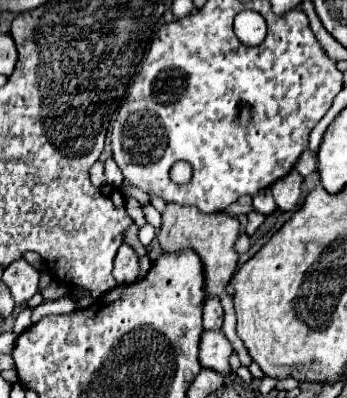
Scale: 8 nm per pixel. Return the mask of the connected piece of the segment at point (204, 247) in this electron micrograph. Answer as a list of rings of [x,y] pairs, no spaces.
[[[168,204],[166,210],[162,212],[162,228],[160,228],[158,240],[160,240],[160,246],[164,252],[172,254],[172,252],[180,252],[180,250],[190,248],[200,256],[202,274],[204,274],[204,294],[206,294],[206,298],[210,298],[210,296],[220,298],[224,309],[222,331],[238,353],[241,365],[248,367],[252,363],[252,358],[237,335],[234,305],[232,298],[226,294],[226,284],[228,284],[230,276],[234,274],[236,262],[238,262],[238,252],[234,250],[238,232],[240,232],[238,220],[228,216],[228,214],[202,214],[190,206]]]

